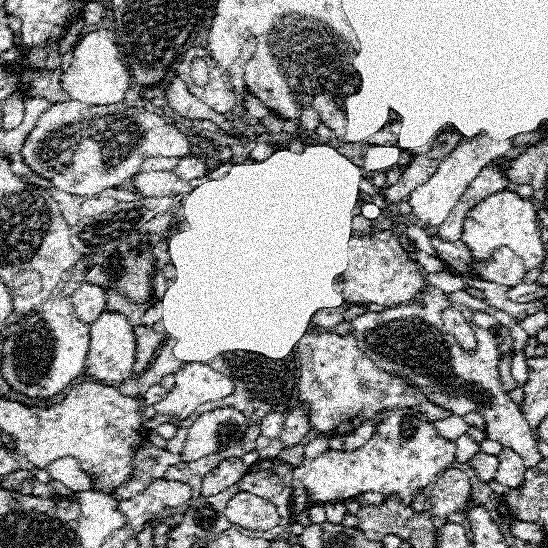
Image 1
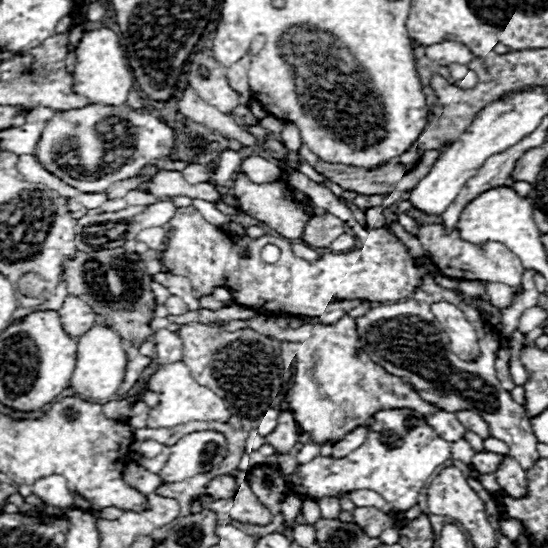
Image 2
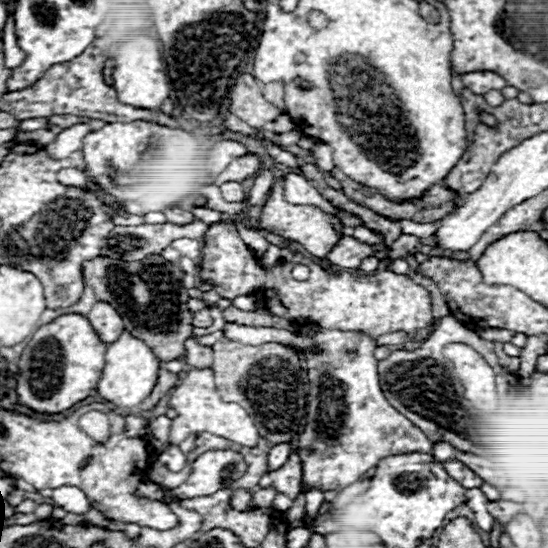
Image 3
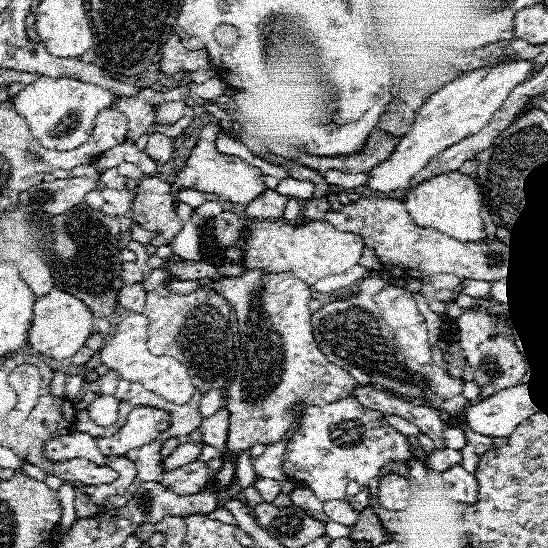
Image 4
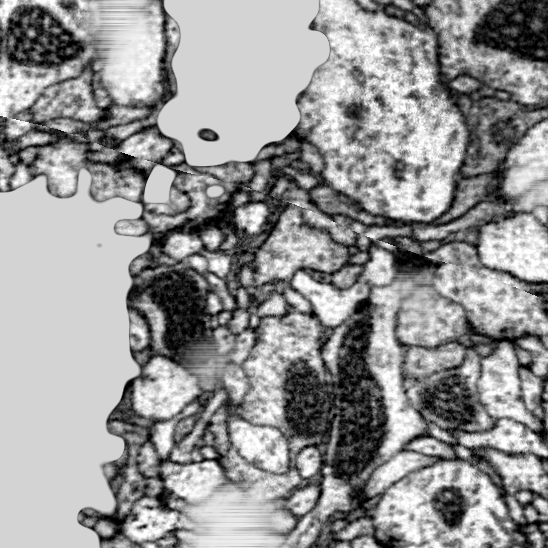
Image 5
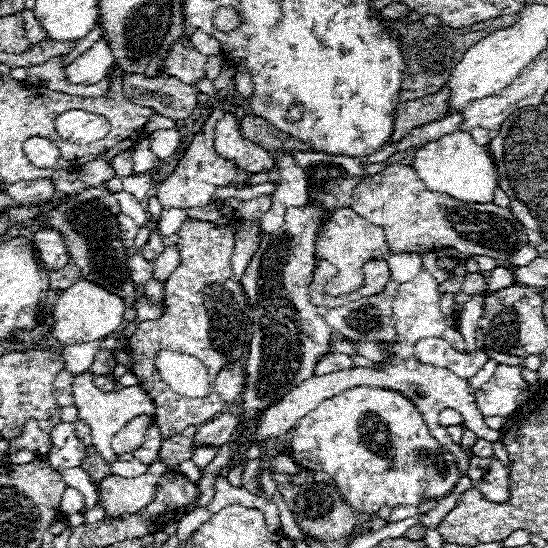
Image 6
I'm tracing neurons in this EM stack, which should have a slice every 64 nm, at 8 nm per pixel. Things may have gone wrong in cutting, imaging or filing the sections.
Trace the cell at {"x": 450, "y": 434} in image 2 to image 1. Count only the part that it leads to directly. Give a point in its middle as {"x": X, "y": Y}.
{"x": 452, "y": 427}

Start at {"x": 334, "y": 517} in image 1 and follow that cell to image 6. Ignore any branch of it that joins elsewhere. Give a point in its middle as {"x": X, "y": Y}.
{"x": 283, "y": 464}

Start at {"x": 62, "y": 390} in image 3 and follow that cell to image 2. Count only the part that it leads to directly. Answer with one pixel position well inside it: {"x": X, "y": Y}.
{"x": 34, "y": 363}

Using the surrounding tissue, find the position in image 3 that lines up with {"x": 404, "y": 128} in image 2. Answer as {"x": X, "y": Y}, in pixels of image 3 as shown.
{"x": 439, "y": 152}

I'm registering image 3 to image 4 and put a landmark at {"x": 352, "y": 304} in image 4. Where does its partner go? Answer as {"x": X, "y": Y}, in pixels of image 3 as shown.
{"x": 423, "y": 356}

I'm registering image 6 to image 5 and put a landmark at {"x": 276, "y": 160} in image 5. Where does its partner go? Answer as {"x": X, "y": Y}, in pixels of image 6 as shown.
{"x": 211, "y": 90}

